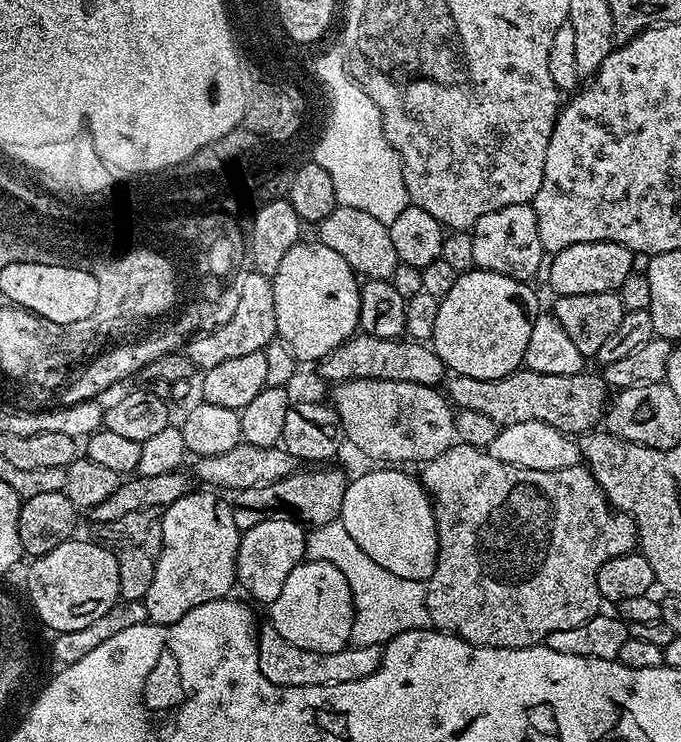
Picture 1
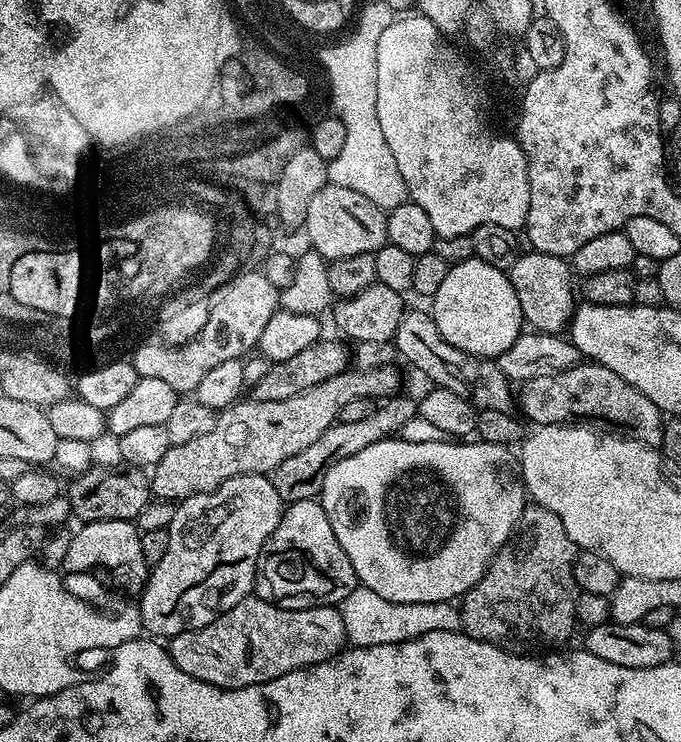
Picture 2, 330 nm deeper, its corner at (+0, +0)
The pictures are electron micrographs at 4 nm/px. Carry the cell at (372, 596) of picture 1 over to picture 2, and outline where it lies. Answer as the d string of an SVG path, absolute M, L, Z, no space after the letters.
M358 586L338 605L342 622L346 626L347 643L357 648L382 646L383 644L401 644L404 640L413 640L422 634L431 632L459 632L460 608L452 602L390 602L374 590Z

